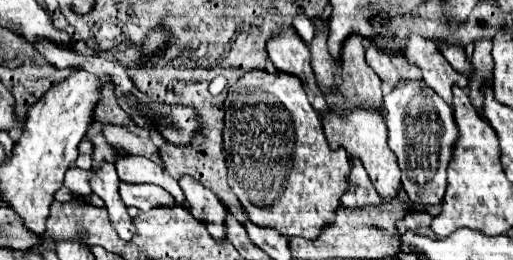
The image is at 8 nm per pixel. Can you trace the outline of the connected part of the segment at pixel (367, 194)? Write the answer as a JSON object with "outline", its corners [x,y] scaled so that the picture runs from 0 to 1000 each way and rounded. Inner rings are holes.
{"outline":[[[684,615],[684,662],[676,677],[676,738],[669,738],[665,785],[676,800],[715,792],[715,785],[743,785],[747,762],[739,738],[731,738],[731,715],[723,708],[723,685],[715,677],[715,654],[700,615]]]}

